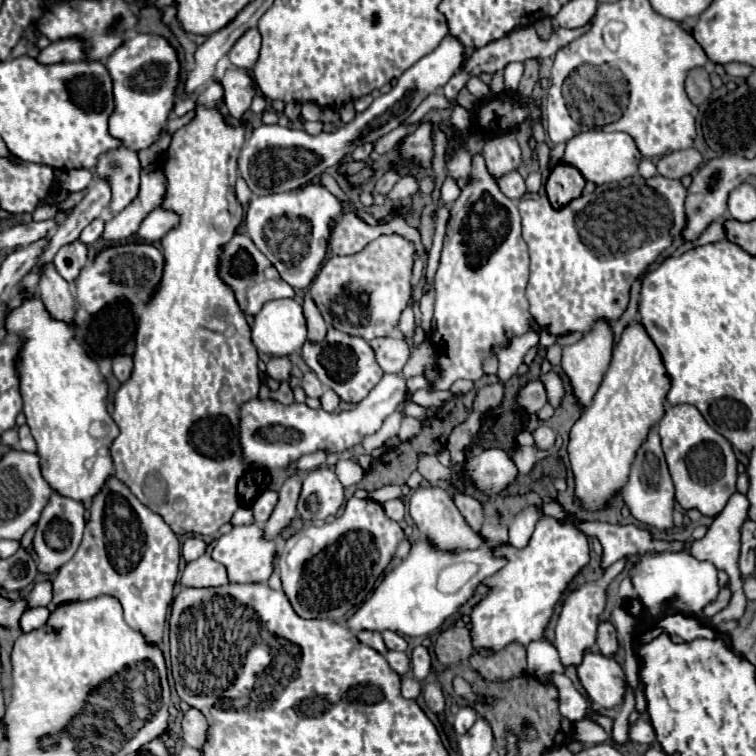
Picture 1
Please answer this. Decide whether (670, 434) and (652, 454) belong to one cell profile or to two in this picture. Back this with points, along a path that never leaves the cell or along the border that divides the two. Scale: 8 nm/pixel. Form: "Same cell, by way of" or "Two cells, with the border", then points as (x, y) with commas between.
Two cells, with the border (657, 424), (662, 449), (665, 453), (666, 463), (668, 464), (668, 469), (674, 484), (677, 506)

